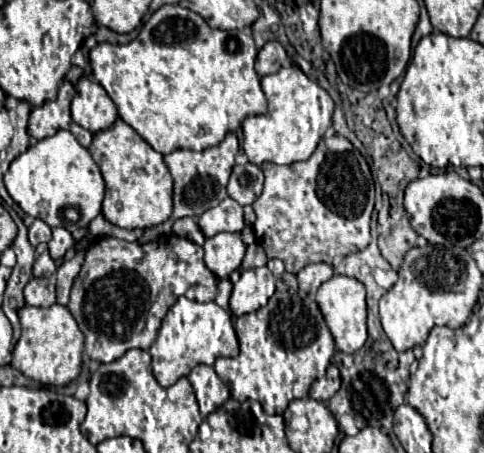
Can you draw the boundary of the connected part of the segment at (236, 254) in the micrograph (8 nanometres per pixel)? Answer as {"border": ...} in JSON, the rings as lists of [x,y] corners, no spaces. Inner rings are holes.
{"border":[[[217,233],[215,237],[205,239],[203,249],[205,265],[217,277],[229,277],[235,269],[239,269],[245,255],[245,243],[241,239],[241,233]]]}

